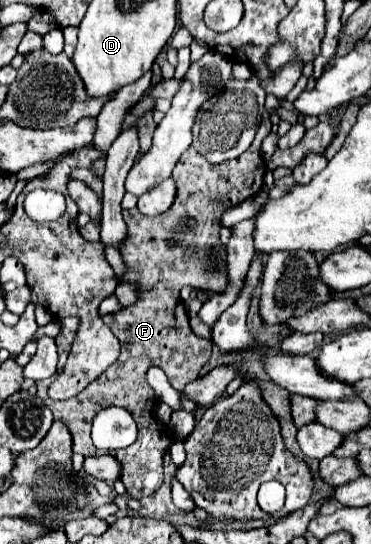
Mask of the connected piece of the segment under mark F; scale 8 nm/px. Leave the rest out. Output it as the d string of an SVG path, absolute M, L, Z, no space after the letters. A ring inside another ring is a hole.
M266 115L258 127L256 139L250 149L238 159L220 165L208 163L202 155L194 151L194 147L188 147L174 167L176 199L166 213L158 217L146 217L138 209L122 211L122 217L128 227L126 241L124 245L120 245L120 253L126 263L126 275L118 277L118 281L134 283L138 289L138 301L126 309L102 317L102 321L106 321L106 325L122 343L122 353L118 361L110 365L110 369L106 369L106 373L102 373L98 381L92 381L82 393L66 401L50 401L50 381L36 382L36 395L46 405L50 405L54 419L66 421L66 427L70 429L74 441L74 453L80 453L84 457L100 453L90 439L92 417L100 409L118 405L132 413L134 421L138 423L138 439L130 447L114 451L114 455L124 467L122 483L126 485L128 495L134 499L148 497L162 485L162 451L168 449L172 439L172 431L164 423L154 419L152 411L156 405L156 395L146 383L146 371L150 365L160 365L168 377L174 377L174 389L182 391L186 383L200 377L202 365L210 359L213 344L193 333L184 305L178 304L180 289L184 285L196 287L196 283L200 283L200 289L218 289L218 293L226 289L226 249L222 247L222 269L218 269L218 273L210 273L210 269L206 269L206 253L210 251L210 245L222 245L222 213L260 193L262 177L266 171L264 159L260 155L260 143L270 133L270 127L272 123Z

